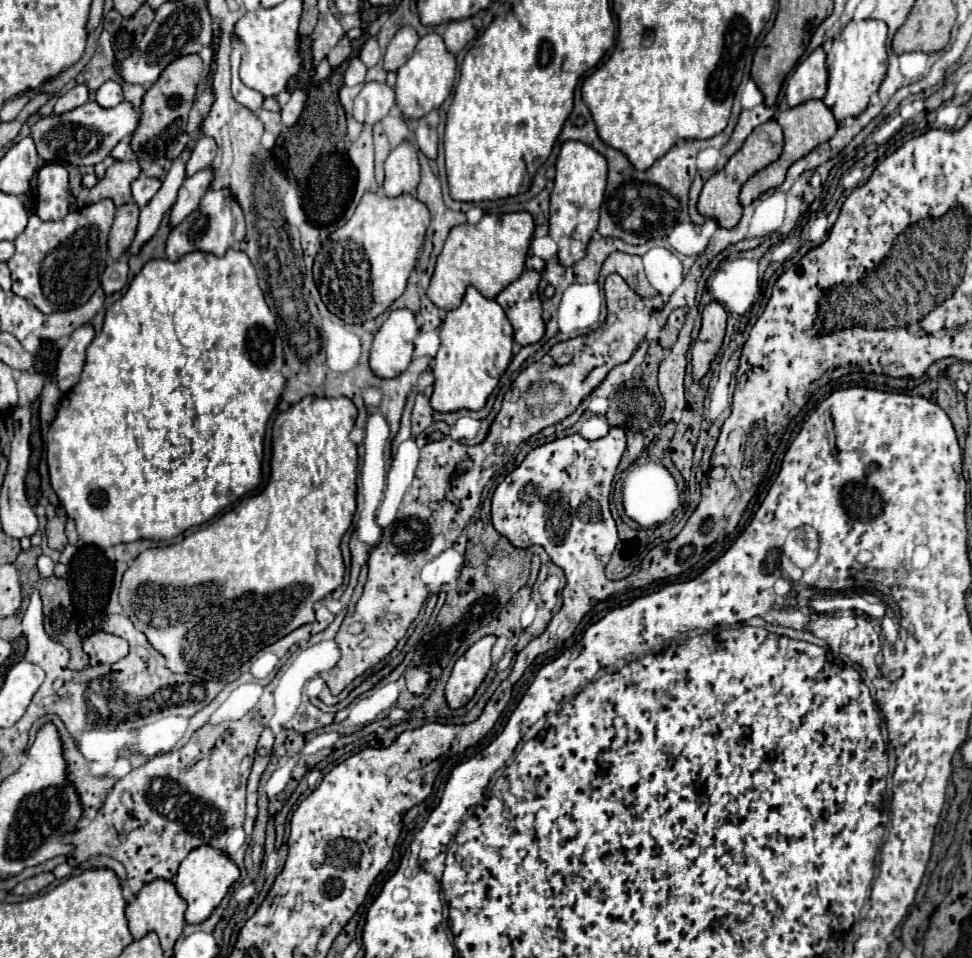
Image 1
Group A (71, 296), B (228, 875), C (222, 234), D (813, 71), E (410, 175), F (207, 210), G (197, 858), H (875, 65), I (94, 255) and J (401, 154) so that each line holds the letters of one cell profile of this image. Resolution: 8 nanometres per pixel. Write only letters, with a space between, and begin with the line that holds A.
A I
B G
C F
D
E J
H

